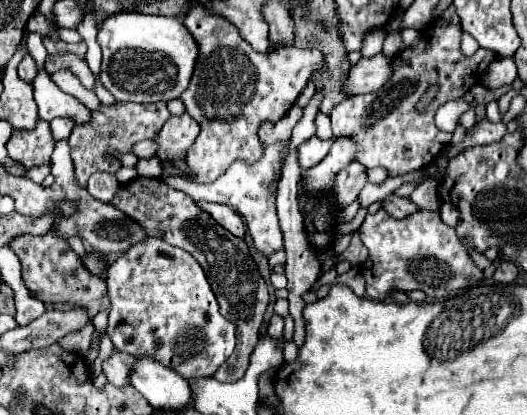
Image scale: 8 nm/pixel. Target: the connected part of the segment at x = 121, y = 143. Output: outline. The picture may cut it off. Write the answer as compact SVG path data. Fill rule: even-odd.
M126 102L126 104L114 104L114 106L106 106L100 108L98 112L94 112L92 122L82 124L82 126L74 126L68 144L72 150L72 160L74 160L74 172L76 178L80 182L80 186L86 186L90 174L94 172L110 172L114 174L120 168L120 160L116 160L110 150L116 148L120 152L130 152L132 144L146 140L146 138L156 138L156 134L160 132L162 124L170 118L170 112L166 108L166 102L154 102L154 104L134 104L134 102Z

